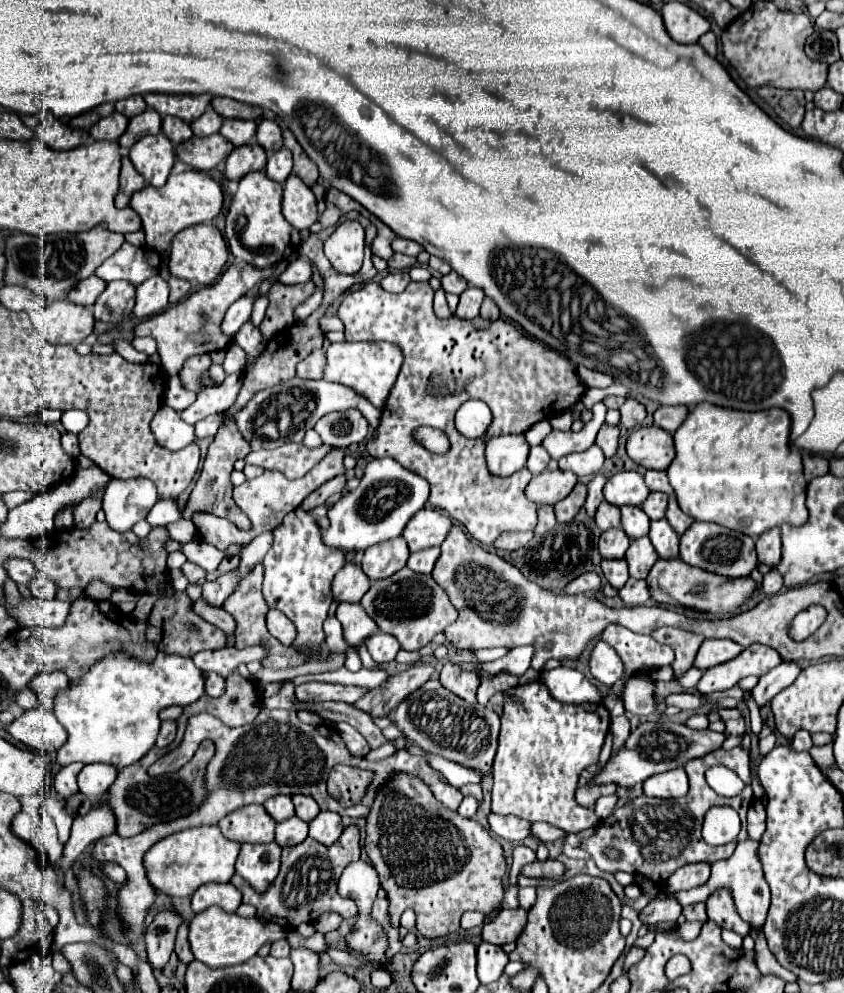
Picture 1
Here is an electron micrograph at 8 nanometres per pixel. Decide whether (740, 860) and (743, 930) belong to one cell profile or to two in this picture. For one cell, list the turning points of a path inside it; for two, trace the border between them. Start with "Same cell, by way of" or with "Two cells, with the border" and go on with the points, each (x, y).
Two cells, with the border (706, 903), (709, 895), (717, 891), (717, 889), (730, 889), (735, 907), (741, 919), (746, 921), (752, 929)

